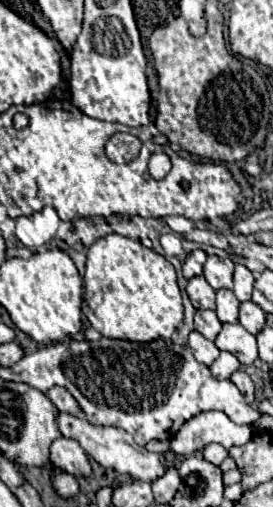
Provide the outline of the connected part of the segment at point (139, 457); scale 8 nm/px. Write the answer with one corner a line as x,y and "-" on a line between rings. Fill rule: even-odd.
56,412
56,424
58,424
58,430
62,436
74,438
84,448
84,452
104,468
112,468
120,474
134,478
134,480
146,480
146,482
154,482
156,478
160,478
164,474
164,468
160,464
160,456
148,452
144,446
138,446
134,442
132,434
128,434
122,428
94,426
84,416
72,416
72,414
62,414
62,412

